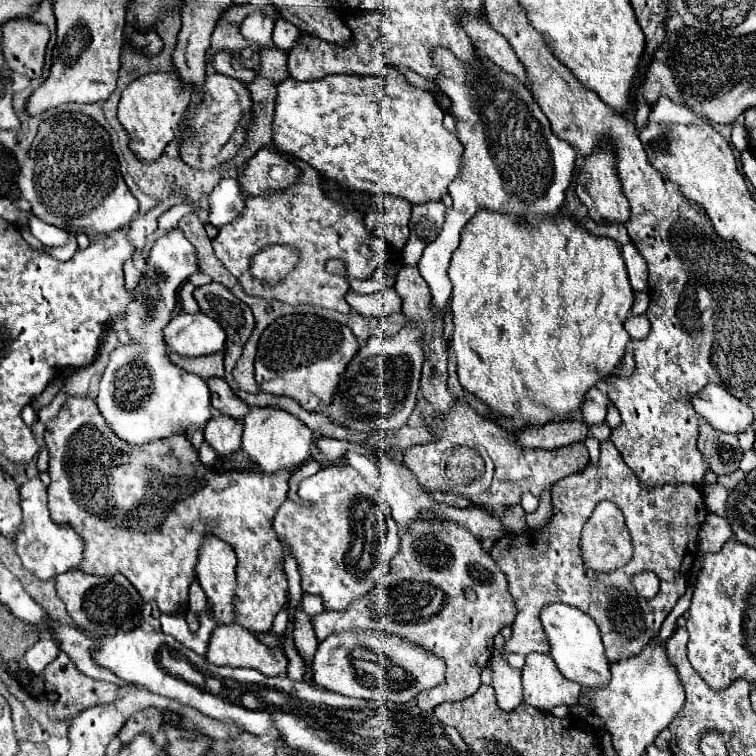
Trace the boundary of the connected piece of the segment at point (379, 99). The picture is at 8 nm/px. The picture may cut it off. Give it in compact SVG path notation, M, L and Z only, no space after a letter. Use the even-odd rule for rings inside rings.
M390 68L388 76L348 76L348 74L336 74L336 76L324 76L318 82L310 80L310 82L298 82L292 78L286 78L284 82L278 84L278 96L276 96L276 110L274 110L274 146L280 152L292 154L296 158L300 158L302 162L310 164L314 170L320 172L322 178L330 178L334 180L338 186L348 188L348 190L358 190L358 192L370 192L370 194L390 194L390 196L398 196L402 200L408 200L412 206L416 204L426 204L426 202L434 202L440 200L444 194L448 194L448 184L454 182L460 172L462 172L462 154L464 148L458 140L456 134L448 132L442 126L442 118L444 112L440 110L436 98L424 90L414 88L404 74L400 74L398 70Z

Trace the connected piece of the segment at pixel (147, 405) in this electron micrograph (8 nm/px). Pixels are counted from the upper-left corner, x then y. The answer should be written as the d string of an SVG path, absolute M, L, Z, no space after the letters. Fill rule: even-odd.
M176 228L154 242L150 258L146 260L144 278L136 294L132 294L132 306L128 306L124 314L124 326L136 340L136 346L120 346L110 354L96 404L110 430L128 444L144 446L156 440L166 442L176 434L188 436L188 432L206 426L212 418L208 384L170 364L162 340L162 328L178 304L178 290L194 272L198 272L196 250ZM124 408L128 408L128 416L124 416Z

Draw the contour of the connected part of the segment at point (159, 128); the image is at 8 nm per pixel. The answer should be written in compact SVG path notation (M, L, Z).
M174 70L168 74L156 72L140 76L122 92L122 98L118 102L118 122L128 132L130 138L128 148L140 162L152 164L164 154L166 144L174 140L180 132L180 124L186 116L188 104L190 104L190 90L182 88Z

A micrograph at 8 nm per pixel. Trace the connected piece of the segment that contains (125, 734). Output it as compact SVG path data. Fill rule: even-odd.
M144 710L144 712L130 716L128 722L122 726L122 730L118 732L118 738L126 746L128 742L132 742L142 732L152 736L156 740L156 744L162 746L166 742L164 732L162 732L162 714L156 710Z

